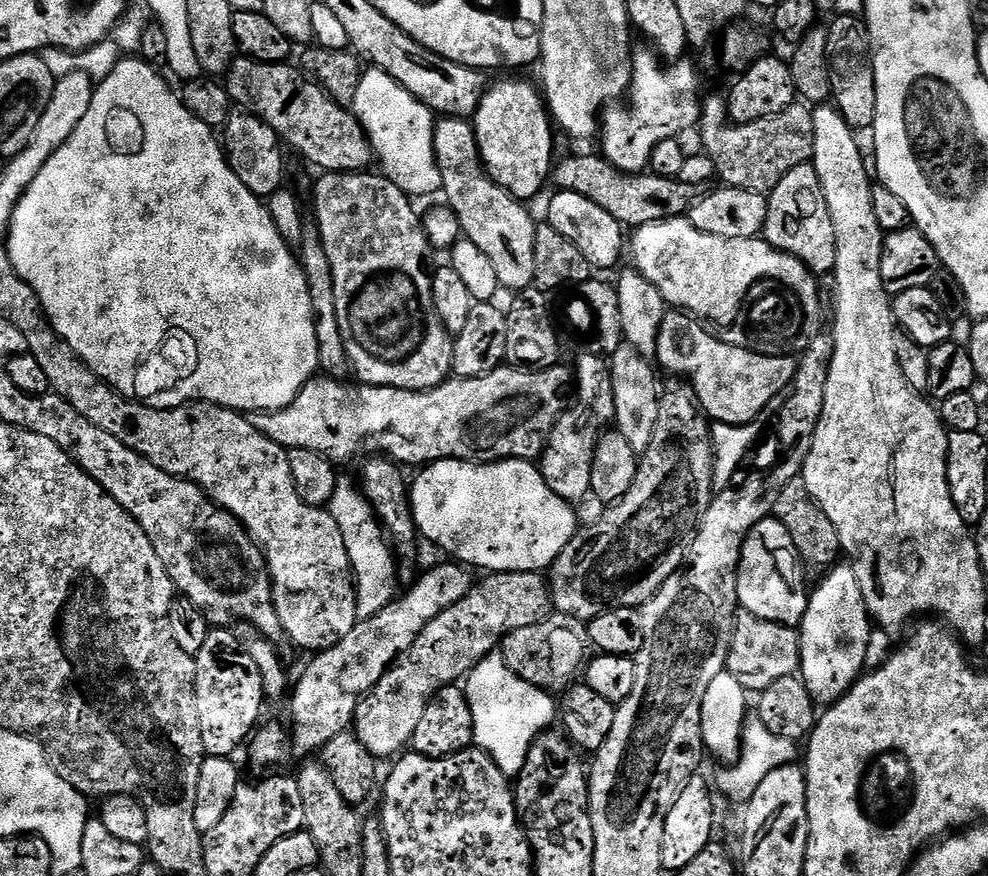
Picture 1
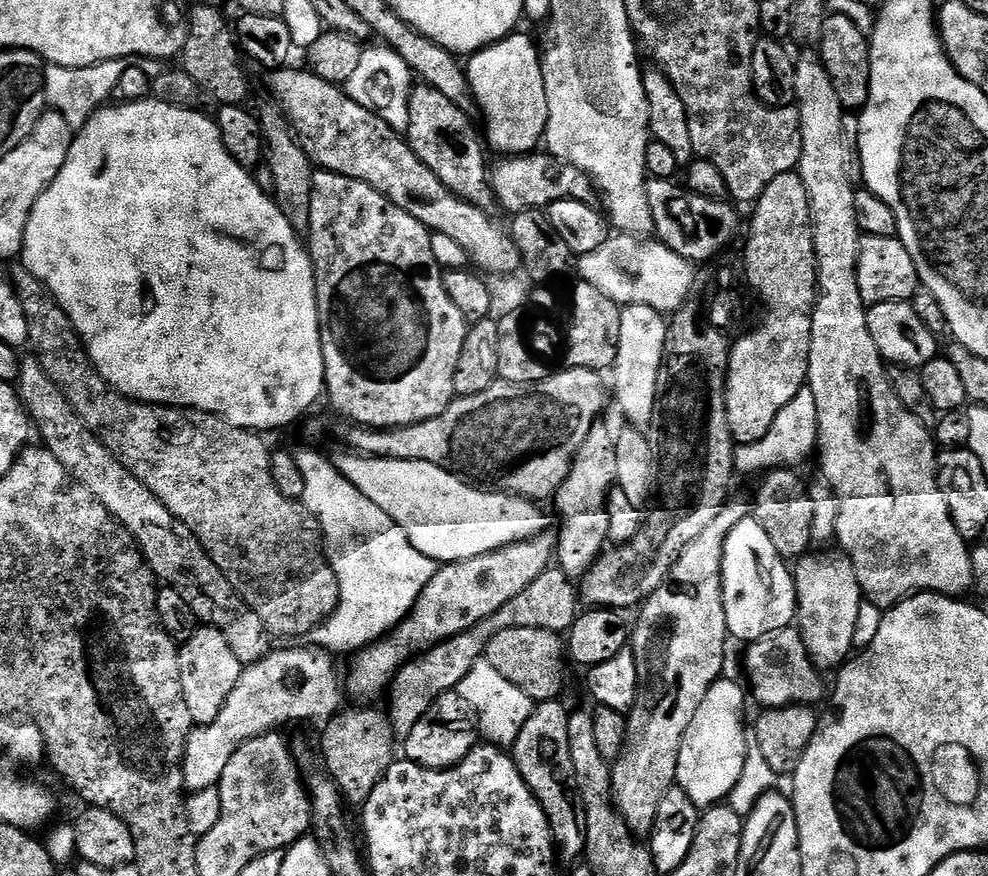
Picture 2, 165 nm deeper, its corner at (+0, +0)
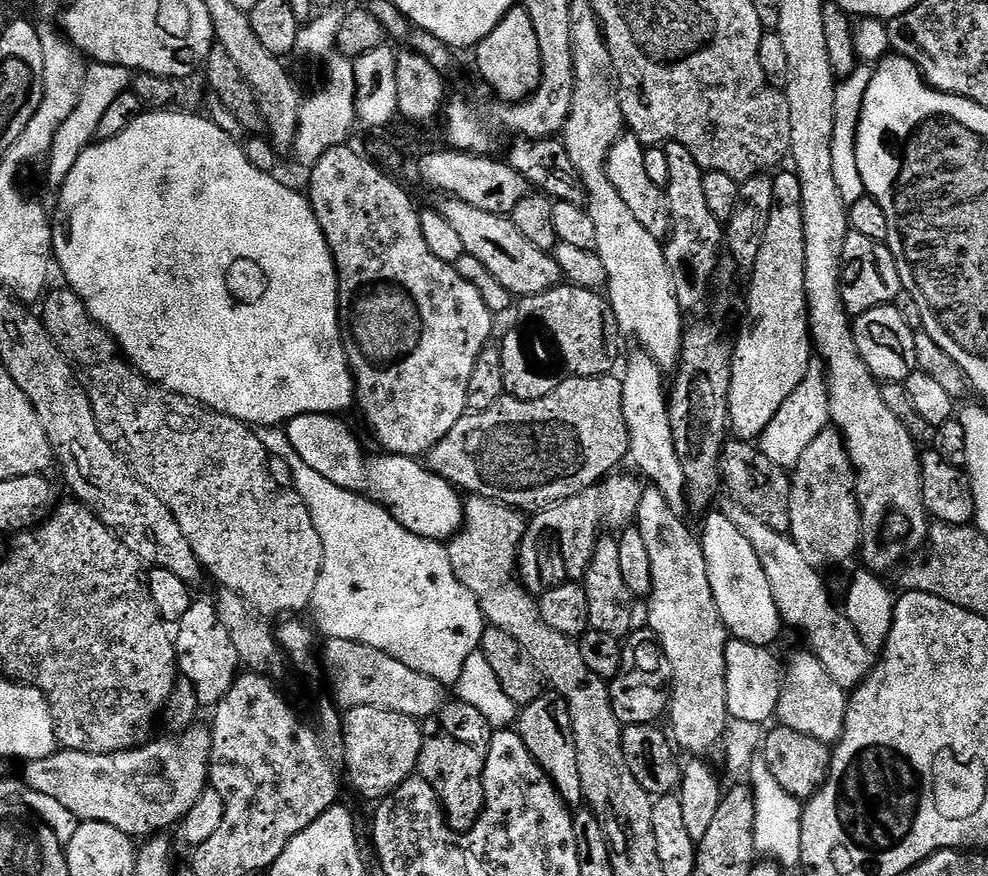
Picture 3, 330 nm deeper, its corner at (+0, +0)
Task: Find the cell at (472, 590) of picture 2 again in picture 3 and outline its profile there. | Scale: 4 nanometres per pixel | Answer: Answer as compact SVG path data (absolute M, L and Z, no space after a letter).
M620 475L603 477L599 484L567 496L549 508L539 509L527 521L518 549L518 576L521 581L537 584L540 590L583 581L584 571L592 560L602 530L623 530L635 521L642 484L635 475Z

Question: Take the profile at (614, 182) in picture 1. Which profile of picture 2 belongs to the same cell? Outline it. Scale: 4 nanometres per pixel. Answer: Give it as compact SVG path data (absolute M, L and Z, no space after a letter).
M537 150L531 154L522 156L504 156L495 165L491 165L488 180L492 183L492 195L497 205L508 211L508 214L517 212L525 212L531 208L539 208L547 210L554 202L562 202L563 200L577 200L583 204L589 203L594 196L594 185L592 179L582 170L578 170L574 166L564 164L556 156L548 155L547 151Z

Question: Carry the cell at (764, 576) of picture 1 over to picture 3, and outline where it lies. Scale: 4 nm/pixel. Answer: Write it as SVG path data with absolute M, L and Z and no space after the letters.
M723 511L711 512L704 520L704 536L702 532L699 541L706 558L710 590L724 625L735 639L742 642L763 648L775 645L782 621L778 606L774 606L774 594L770 594L770 582L766 582L766 570L762 570L762 562L758 562L758 554L754 554L754 546L746 542L742 530L738 530L738 526L734 526Z

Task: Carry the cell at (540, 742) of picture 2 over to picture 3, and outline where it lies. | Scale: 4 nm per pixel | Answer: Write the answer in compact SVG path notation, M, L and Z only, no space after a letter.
M541 691L534 702L523 705L519 709L514 731L522 738L526 750L542 766L542 770L550 778L558 794L569 806L584 804L582 778L578 775L578 750L574 746L574 730L570 722L570 710L561 696L554 691Z

